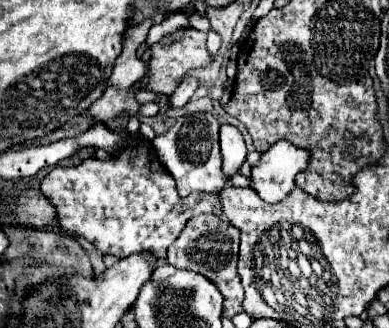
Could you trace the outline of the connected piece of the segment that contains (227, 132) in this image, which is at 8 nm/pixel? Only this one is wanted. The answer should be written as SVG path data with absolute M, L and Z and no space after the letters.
M223 124L219 131L220 150L223 161L223 174L225 178L231 178L233 174L239 172L241 164L245 162L245 142L243 142L243 134L231 126L231 124Z

